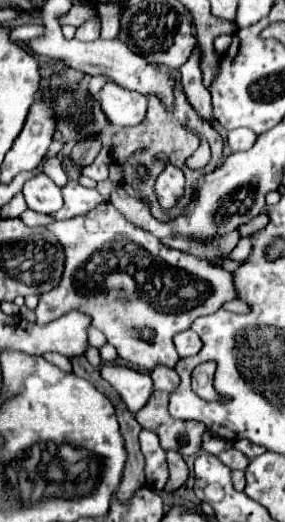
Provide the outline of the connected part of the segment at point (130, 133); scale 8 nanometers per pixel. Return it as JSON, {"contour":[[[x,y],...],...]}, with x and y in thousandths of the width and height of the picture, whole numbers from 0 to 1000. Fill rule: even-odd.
{"contour":[[[614,167],[607,178],[614,178],[614,197],[607,197],[607,209],[600,209],[600,213],[579,209],[579,201],[558,193],[551,182],[523,182],[523,186],[516,186],[516,190],[523,190],[516,224],[509,224],[481,243],[432,243],[425,251],[411,247],[411,255],[396,259],[396,293],[404,293],[404,301],[411,301],[418,308],[439,312],[439,335],[446,335],[446,339],[467,339],[467,324],[481,320],[481,308],[509,308],[509,312],[530,320],[530,324],[523,324],[523,343],[537,343],[537,347],[558,339],[558,331],[579,324],[586,312],[628,320],[628,324],[649,331],[649,370],[642,370],[642,377],[614,389],[614,397],[593,400],[593,412],[600,412],[600,416],[586,416],[579,423],[614,420],[621,412],[642,408],[642,397],[649,397],[649,393],[663,389],[663,381],[670,381],[677,351],[684,351],[698,339],[712,339],[719,331],[740,331],[740,328],[768,316],[768,305],[775,305],[775,293],[782,293],[775,259],[740,243],[733,232],[719,232],[719,228],[670,205],[670,197],[656,193],[642,170],[635,170],[635,167]],[[705,270],[726,270],[726,274],[740,278],[740,312],[726,312],[712,324],[677,328],[677,324],[663,324],[663,320],[649,316],[649,305],[684,293],[684,285],[698,282]],[[495,282],[509,285],[509,293],[467,297],[474,285],[495,285]],[[537,293],[544,293],[544,297],[572,293],[572,297],[586,301],[586,308],[558,308],[558,305],[551,305],[544,312],[530,312],[530,297],[537,297]]]}

